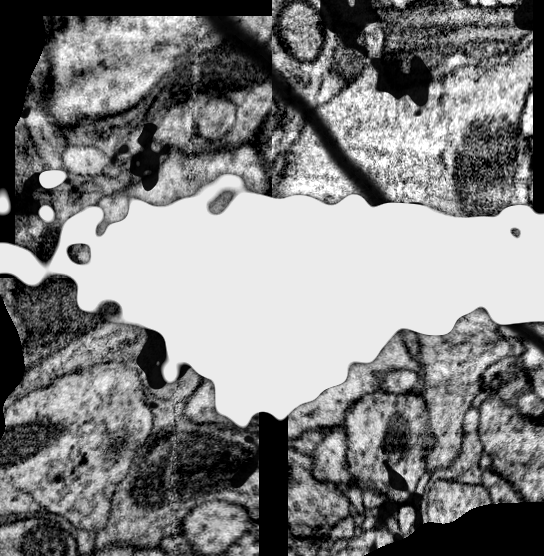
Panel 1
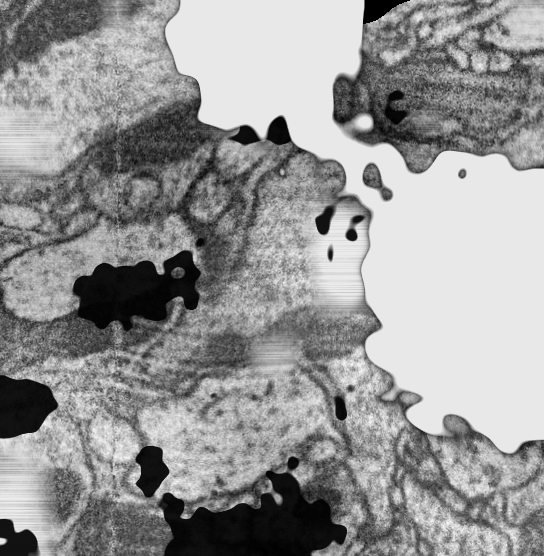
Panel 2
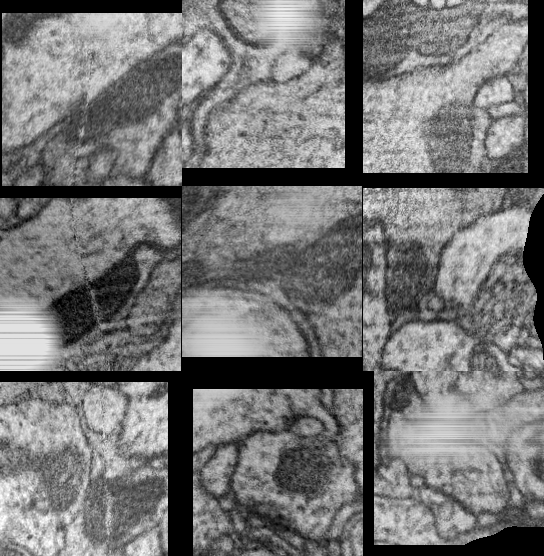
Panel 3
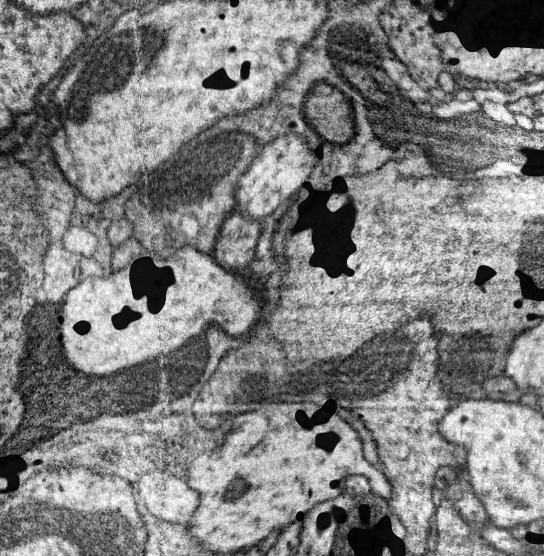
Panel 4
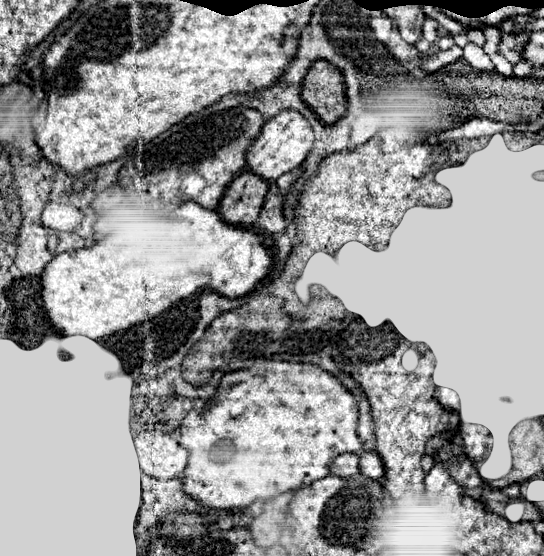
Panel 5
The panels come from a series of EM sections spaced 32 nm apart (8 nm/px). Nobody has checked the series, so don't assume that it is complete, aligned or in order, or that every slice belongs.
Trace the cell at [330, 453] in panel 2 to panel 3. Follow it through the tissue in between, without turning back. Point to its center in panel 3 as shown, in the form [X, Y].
[308, 427]

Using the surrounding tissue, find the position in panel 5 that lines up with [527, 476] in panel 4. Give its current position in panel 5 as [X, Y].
[518, 440]

